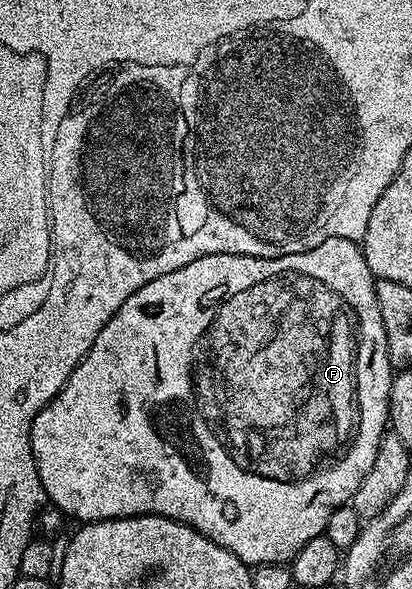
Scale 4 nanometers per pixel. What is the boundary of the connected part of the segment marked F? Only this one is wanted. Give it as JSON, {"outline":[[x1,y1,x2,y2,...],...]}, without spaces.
{"outline":[[326,238,322,246,314,246,314,250,302,254,286,254,278,258,258,258,257,256,243,256,242,254,210,254,174,270,170,274,162,274,162,278,154,278,154,282,146,282,102,326,102,334,94,338,94,346,82,358,80,365,73,370,70,378,62,386,62,390,43,408,34,418,30,430,30,446,34,454,34,462,38,470,38,478,44,487,44,495,47,503,53,509,59,509,65,517,80,520,76,522,91,522,93,520,117,520,127,516,165,516,171,520,177,520,179,524,190,526,198,530,210,542,230,550,243,564,259,566,261,564,287,565,310,542,310,538,318,538,324,535,326,522,330,522,330,514,334,514,336,508,345,507,351,501,353,494,358,490,362,478,370,474,370,466,374,466,374,454,378,454,380,439,386,434,388,422,388,399,390,398,390,386,394,375,392,357,388,354,386,346,386,330,382,326,382,314,378,314,378,298,376,297,377,279,372,275,370,266,366,266,364,249,357,241,346,238]]}

